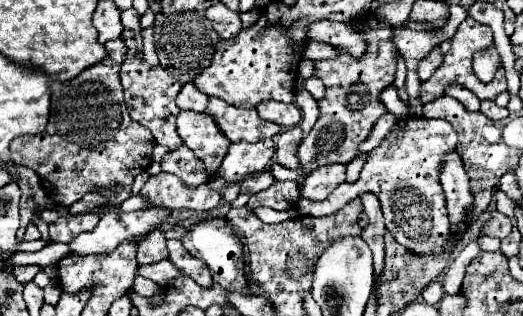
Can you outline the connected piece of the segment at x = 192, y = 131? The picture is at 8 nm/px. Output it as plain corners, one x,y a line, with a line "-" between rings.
180,112
178,136
206,164
210,176
214,176
230,146
230,140
220,134
214,118
196,112

